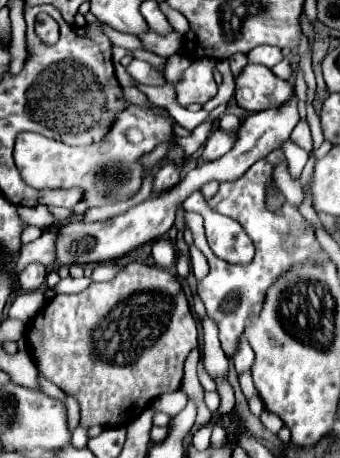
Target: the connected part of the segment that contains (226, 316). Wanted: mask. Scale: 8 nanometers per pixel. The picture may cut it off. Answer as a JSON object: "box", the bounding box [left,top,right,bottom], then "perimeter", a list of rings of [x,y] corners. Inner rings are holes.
{"box":[184,150,324,360],"perimeter":[[[274,150],[266,158],[258,160],[242,178],[232,182],[222,182],[218,194],[208,200],[208,206],[214,212],[238,220],[244,226],[246,234],[252,238],[256,256],[250,262],[250,268],[238,268],[234,264],[218,260],[206,242],[202,216],[194,212],[184,212],[184,220],[194,236],[194,244],[202,250],[202,254],[208,258],[210,264],[208,276],[198,282],[198,294],[206,306],[208,316],[218,324],[222,350],[228,356],[228,360],[232,360],[234,354],[238,352],[240,336],[244,334],[248,318],[260,314],[268,288],[292,266],[304,262],[320,262],[324,258],[324,250],[316,240],[314,228],[304,220],[298,208],[284,202],[276,212],[270,212],[266,204],[266,188],[274,184],[274,170],[282,162],[284,162],[284,152]]]}

